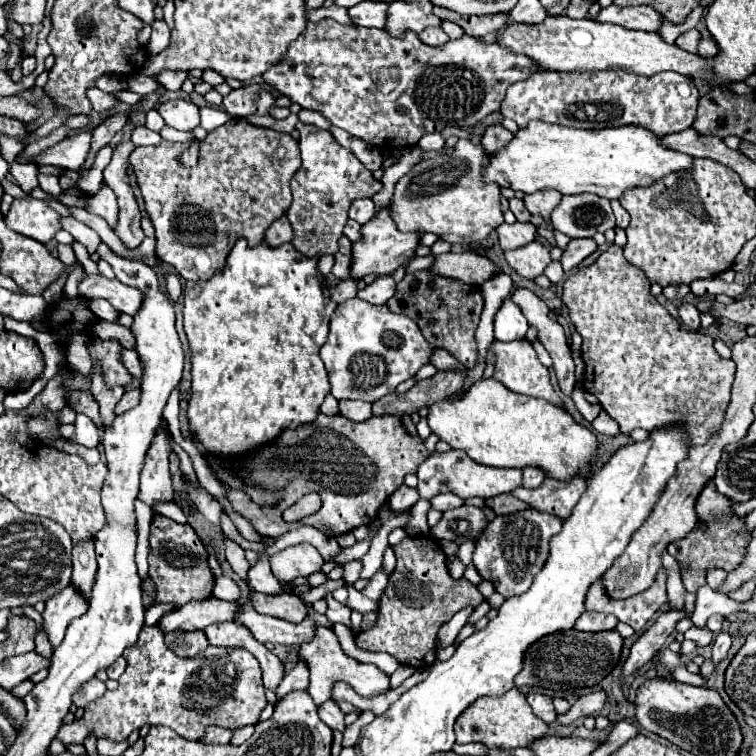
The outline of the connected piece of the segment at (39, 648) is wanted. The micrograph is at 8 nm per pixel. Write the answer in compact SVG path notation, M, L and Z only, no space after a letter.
M36 630L36 634L34 634L34 642L36 642L36 648L34 648L36 654L40 654L40 656L46 658L46 660L50 660L52 654L54 654L54 648L52 648L48 636L46 636L42 630Z

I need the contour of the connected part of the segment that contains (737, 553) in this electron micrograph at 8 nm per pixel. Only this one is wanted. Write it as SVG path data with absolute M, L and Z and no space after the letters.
M710 482L696 502L698 512L698 526L682 540L668 546L668 552L682 564L682 584L688 592L698 590L698 586L706 584L704 574L710 568L724 568L726 572L740 566L746 546L750 542L750 534L744 530L744 520L734 516L732 502L728 498L720 498L714 494L714 482Z

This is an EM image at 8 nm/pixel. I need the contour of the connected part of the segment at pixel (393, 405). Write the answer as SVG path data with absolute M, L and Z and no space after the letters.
M438 372L428 380L420 380L406 394L388 394L386 398L380 398L378 402L372 404L372 414L374 416L414 414L424 406L432 406L434 402L452 396L462 386L464 376L466 376L464 372Z

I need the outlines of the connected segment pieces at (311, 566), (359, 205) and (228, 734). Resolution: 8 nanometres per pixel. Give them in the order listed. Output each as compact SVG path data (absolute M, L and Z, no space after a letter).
M296 544L270 556L270 564L272 574L278 580L290 582L294 578L306 578L310 574L320 572L324 566L324 558L312 544Z
M358 198L350 204L350 218L360 222L360 224L366 224L374 214L374 202L370 198Z
M210 726L210 730L206 730L206 736L202 738L204 742L214 742L214 744L228 744L232 738L232 730L226 728L218 728L218 726Z

